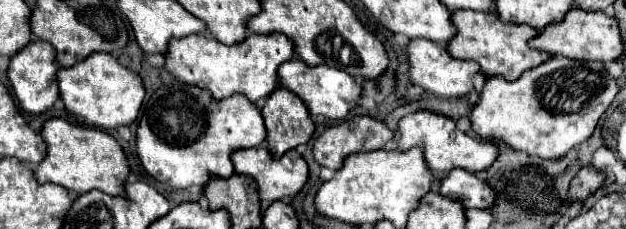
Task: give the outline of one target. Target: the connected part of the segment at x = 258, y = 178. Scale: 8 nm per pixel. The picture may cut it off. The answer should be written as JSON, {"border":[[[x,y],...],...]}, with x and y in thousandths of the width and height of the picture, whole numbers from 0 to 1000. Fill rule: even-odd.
{"border":[[[423,638],[388,646],[388,655],[372,664],[369,707],[372,707],[379,760],[391,760],[391,769],[401,769],[407,786],[411,847],[414,847],[414,873],[417,873],[420,908],[430,900],[439,873],[455,865],[455,856],[471,856],[484,821],[484,803],[490,786],[490,760],[494,760],[490,716],[474,655],[462,655],[449,690],[436,690]]]}

